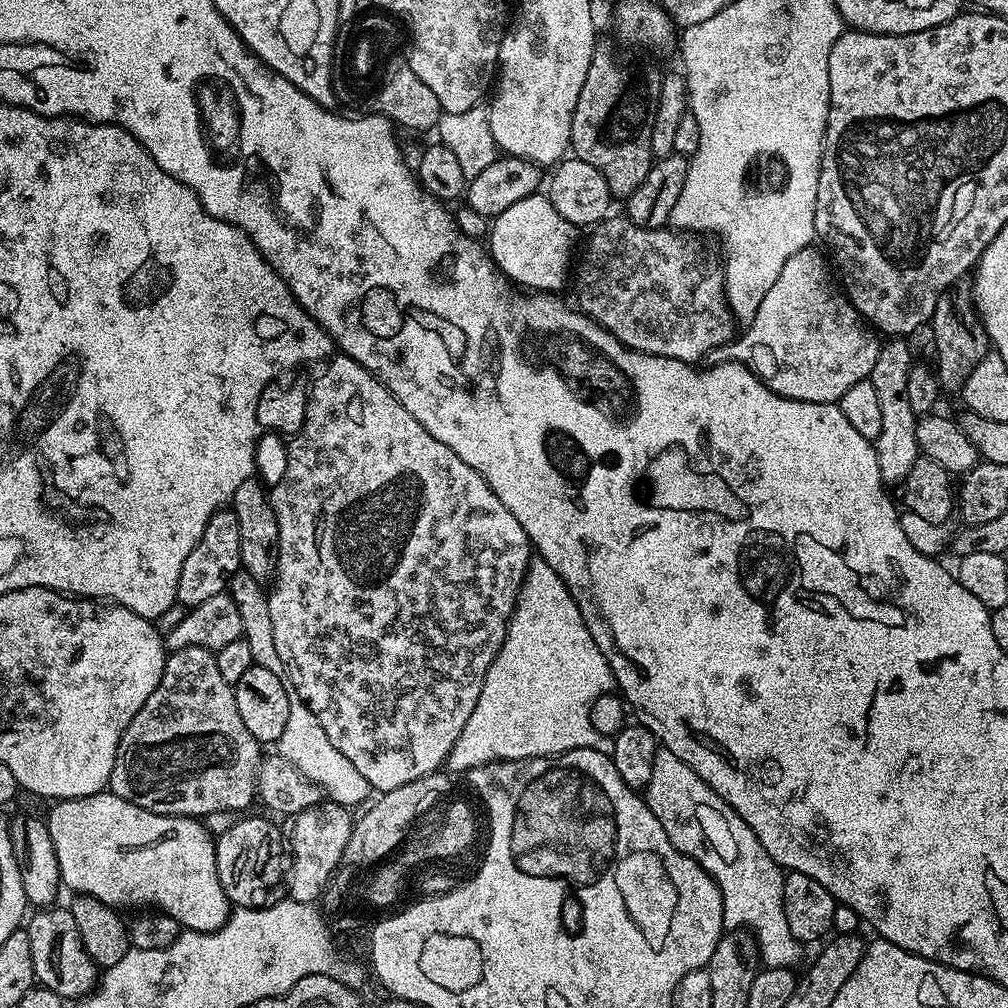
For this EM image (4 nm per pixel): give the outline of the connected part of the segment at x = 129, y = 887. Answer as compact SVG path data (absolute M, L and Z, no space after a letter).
M105 790L93 796L74 796L60 798L55 801L52 813L46 816L46 823L50 830L50 839L54 842L54 854L58 854L58 870L60 879L65 889L73 888L73 893L81 896L93 896L104 904L110 904L117 910L124 908L136 908L139 904L145 904L144 908L164 913L180 923L181 929L189 932L213 932L218 930L228 920L230 905L226 894L222 890L222 882L218 882L218 866L216 865L216 841L213 833L208 833L203 828L199 819L190 816L163 816L154 814L150 810L142 810L142 806L134 806L121 796L115 796L110 790Z

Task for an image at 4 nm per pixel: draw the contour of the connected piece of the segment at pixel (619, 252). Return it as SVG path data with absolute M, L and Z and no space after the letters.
M624 214L609 215L595 225L591 232L592 237L589 238L584 253L581 256L579 253L574 268L575 303L579 311L614 334L614 338L618 338L627 348L696 364L703 361L710 350L721 348L733 339L734 317L724 293L724 265L721 263L712 266L712 258L722 260L719 251L704 245L700 241L703 239L695 235L668 226L643 228L630 222Z

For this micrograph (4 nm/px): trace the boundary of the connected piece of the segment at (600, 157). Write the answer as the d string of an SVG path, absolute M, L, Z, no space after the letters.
M597 43L592 52L590 66L586 70L586 82L582 82L578 106L574 106L570 148L575 159L594 166L594 170L606 178L606 186L613 197L626 198L634 194L634 190L642 186L642 178L646 178L654 162L650 150L650 130L658 110L658 90L662 90L661 75L661 69L656 69L648 60L623 60L616 56L616 48L612 44Z

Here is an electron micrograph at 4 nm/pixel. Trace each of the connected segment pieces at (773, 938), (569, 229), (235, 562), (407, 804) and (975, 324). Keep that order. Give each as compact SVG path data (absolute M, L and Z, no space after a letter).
M663 750L654 758L654 774L646 789L646 799L654 818L662 822L666 838L682 854L694 858L714 878L722 894L724 926L747 930L756 941L758 960L766 968L792 968L800 960L801 941L790 934L784 909L785 873L762 850L762 842L733 810L682 758Z
M537 194L535 196L528 197L526 201L526 209L528 208L528 228L496 228L493 227L490 232L490 241L492 240L492 248L490 244L490 255L492 260L495 262L496 267L500 269L501 272L504 273L505 276L508 277L509 280L512 281L513 284L519 286L524 290L535 290L538 292L550 292L553 294L559 293L561 290L560 287L564 284L564 279L569 279L570 276L570 265L574 260L574 252L572 256L572 243L576 240L576 232L577 229L566 220L566 218L562 218L562 214L558 214L558 210L554 210L554 206L548 200L547 195Z
M230 510L216 512L206 522L206 530L202 530L202 538L190 550L186 562L182 562L182 574L178 578L176 604L185 609L197 607L209 601L213 596L223 593L229 587L229 580L236 572L241 571L238 554L238 518Z
M442 770L423 775L413 782L406 782L403 786L398 786L395 790L381 793L378 799L360 818L353 823L350 834L350 841L344 851L342 864L345 869L352 870L357 864L370 862L378 856L382 856L386 850L394 846L394 842L400 838L406 822L412 818L414 812L424 808L438 792L442 790L451 791L454 784L451 782L451 775Z
M967 279L957 280L938 298L930 321L931 328L932 344L936 347L934 371L940 379L940 387L945 393L959 393L971 371L990 351L988 331L980 323L972 286Z

